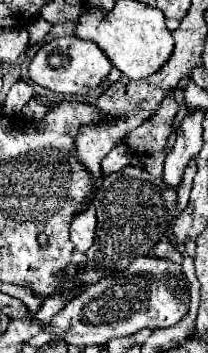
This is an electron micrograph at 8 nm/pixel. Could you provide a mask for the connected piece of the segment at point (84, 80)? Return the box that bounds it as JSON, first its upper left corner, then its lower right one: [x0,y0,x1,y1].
[29,37,111,93]

